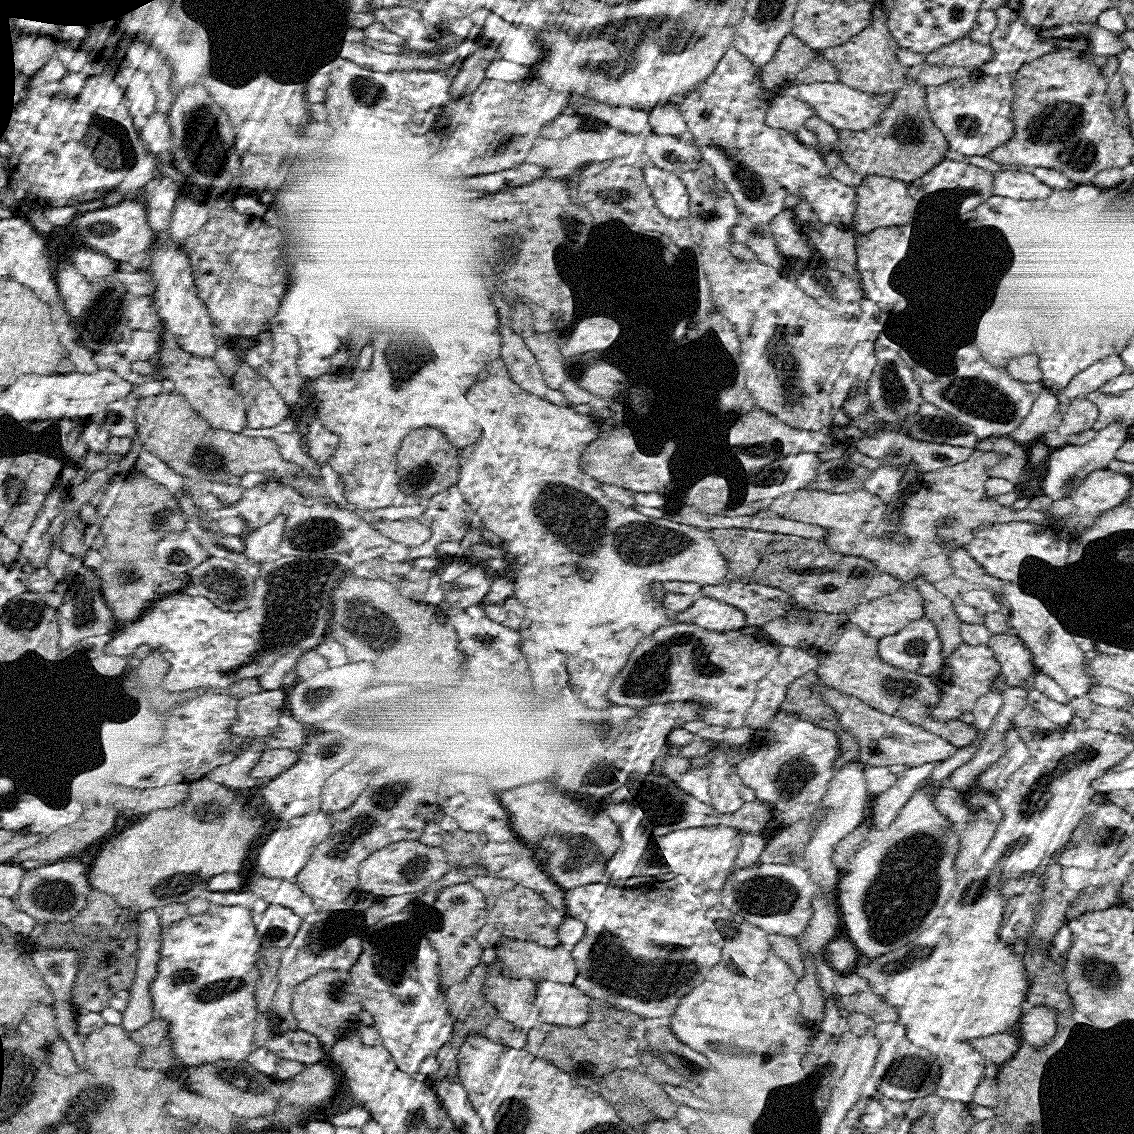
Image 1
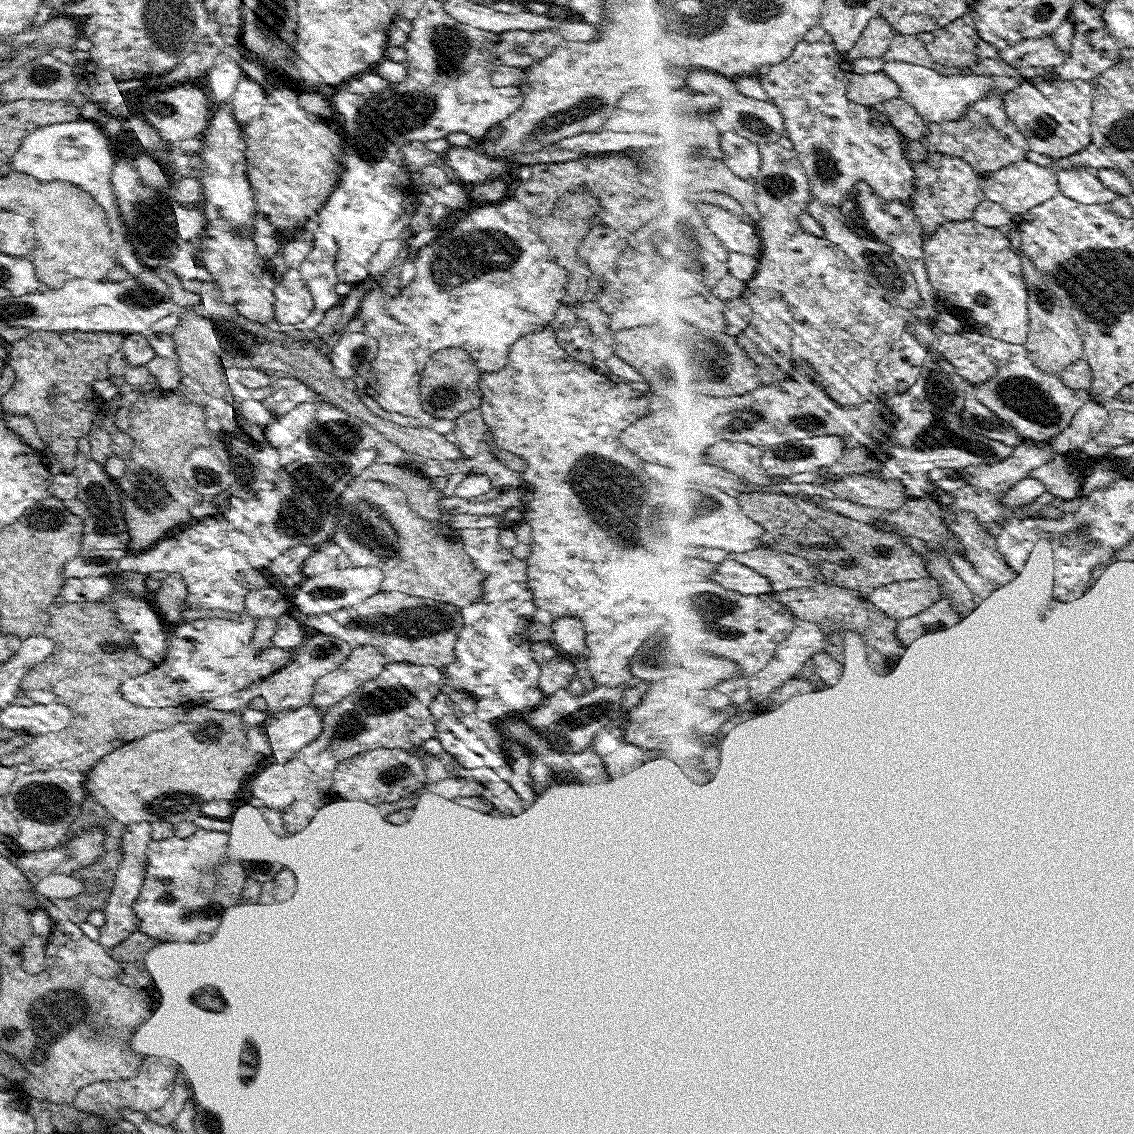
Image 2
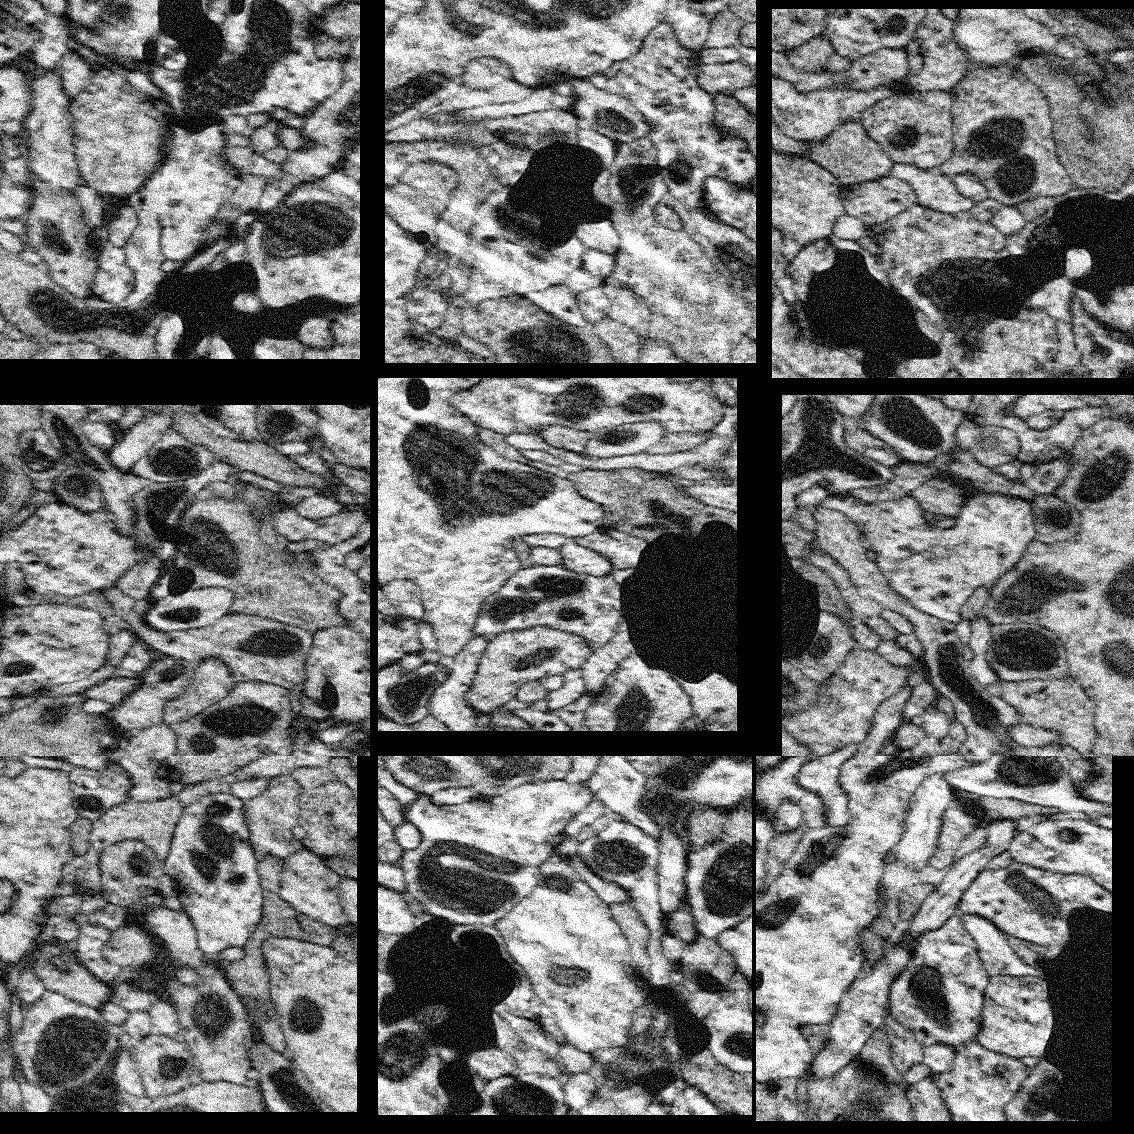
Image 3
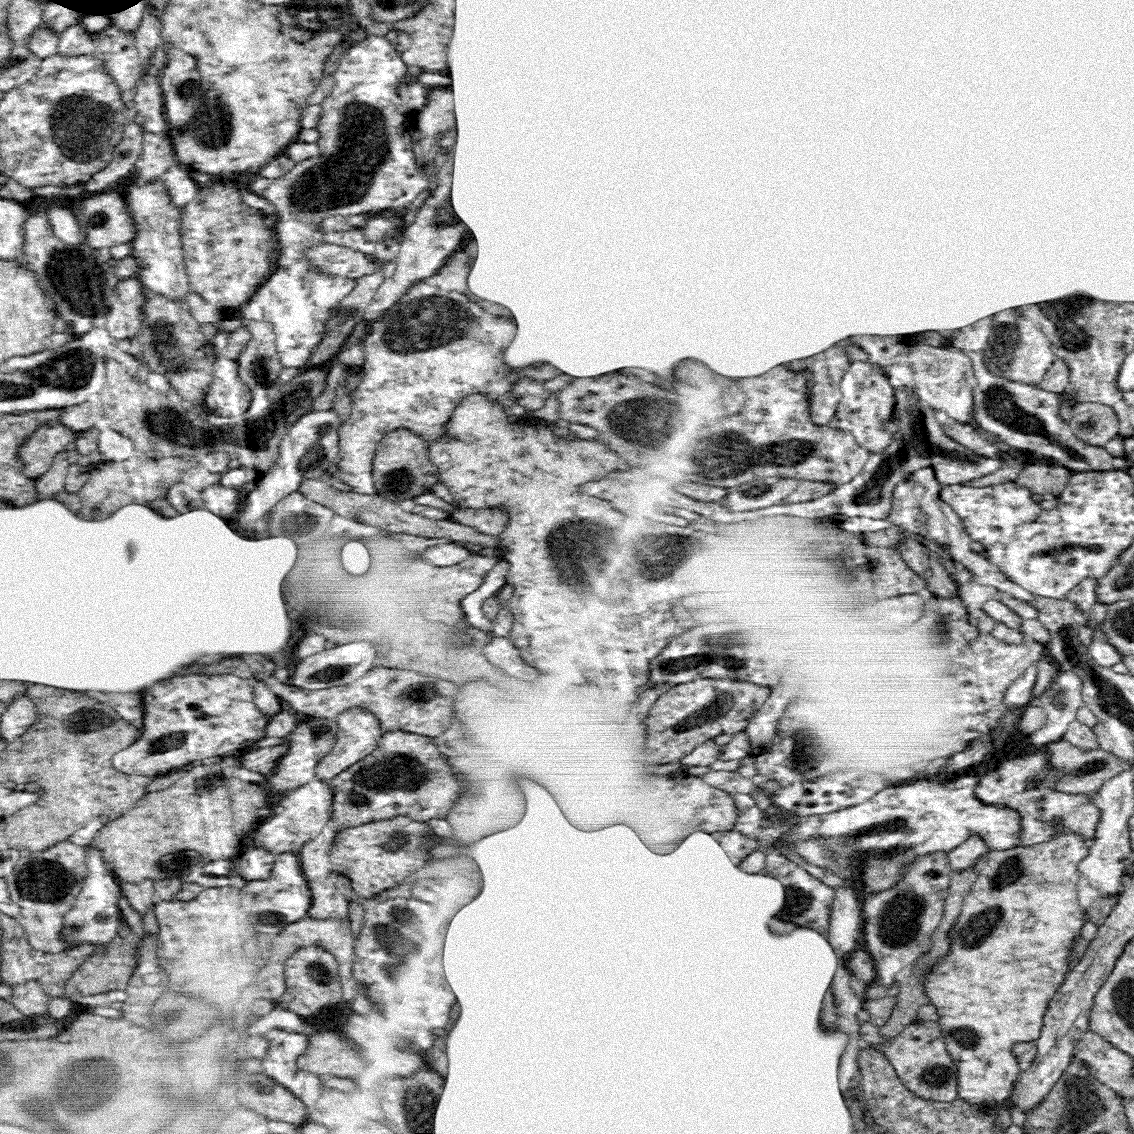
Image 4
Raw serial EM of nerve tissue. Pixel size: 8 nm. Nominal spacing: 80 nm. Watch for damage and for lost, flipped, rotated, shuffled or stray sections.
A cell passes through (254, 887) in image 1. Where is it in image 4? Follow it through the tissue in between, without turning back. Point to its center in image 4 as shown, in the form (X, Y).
(255, 865)

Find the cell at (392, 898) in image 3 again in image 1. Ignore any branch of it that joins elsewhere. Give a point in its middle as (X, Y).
(560, 1005)

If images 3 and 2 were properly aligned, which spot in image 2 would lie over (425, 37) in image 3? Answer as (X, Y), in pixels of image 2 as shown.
(578, 60)

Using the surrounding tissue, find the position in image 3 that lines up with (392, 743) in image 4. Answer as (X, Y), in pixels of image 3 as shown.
(246, 688)

